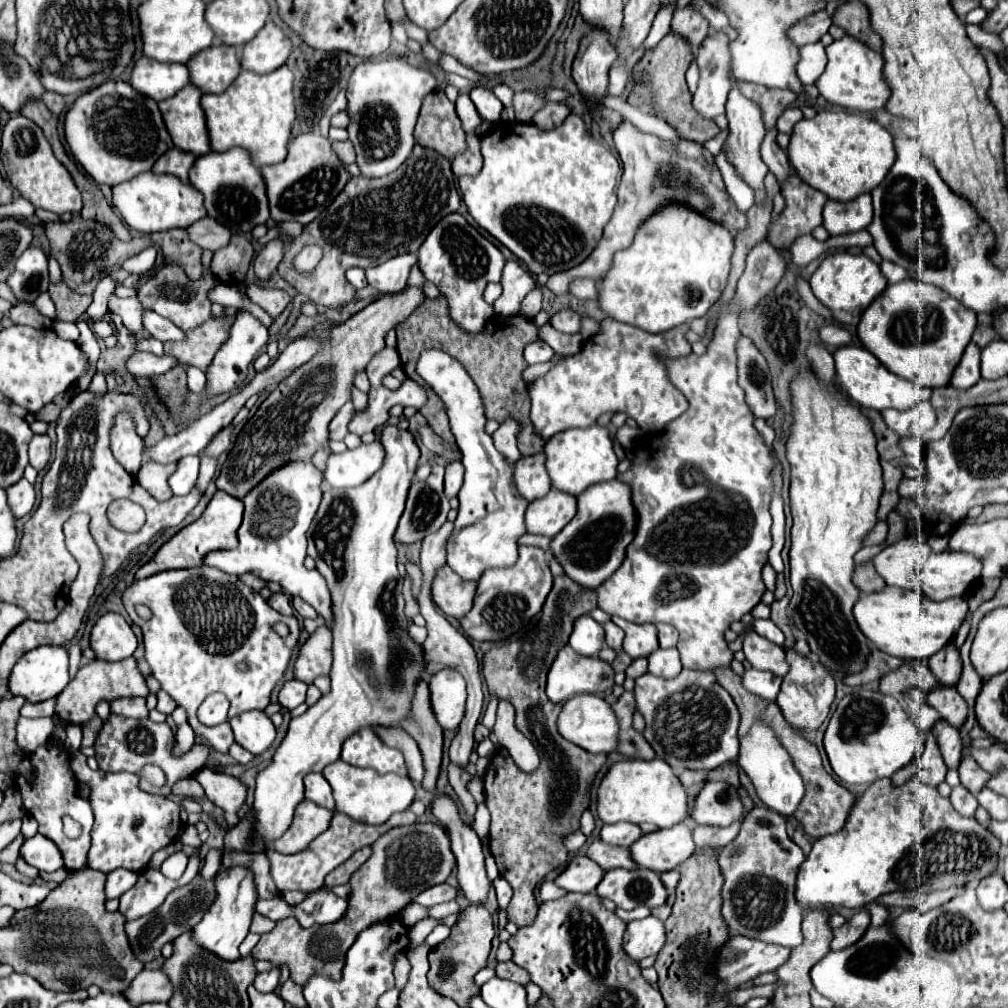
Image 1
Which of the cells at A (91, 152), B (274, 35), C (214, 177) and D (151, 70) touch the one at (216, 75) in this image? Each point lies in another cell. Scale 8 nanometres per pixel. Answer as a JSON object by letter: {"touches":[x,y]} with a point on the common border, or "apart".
{"A":"apart","B":{"touches":[239,59]},"C":"apart","D":{"touches":[188,73]}}

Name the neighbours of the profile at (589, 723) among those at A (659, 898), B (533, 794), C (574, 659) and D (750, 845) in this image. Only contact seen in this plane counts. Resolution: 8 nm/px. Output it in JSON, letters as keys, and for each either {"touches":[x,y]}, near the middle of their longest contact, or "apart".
{"A":"apart","B":{"touches":[573,742]},"C":{"touches":[582,693]},"D":"apart"}

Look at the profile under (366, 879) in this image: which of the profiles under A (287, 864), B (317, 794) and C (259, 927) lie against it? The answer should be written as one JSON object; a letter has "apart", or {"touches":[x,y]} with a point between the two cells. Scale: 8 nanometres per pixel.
{"A":{"touches":[393,828]},"B":"apart","C":{"touches":[269,931]}}

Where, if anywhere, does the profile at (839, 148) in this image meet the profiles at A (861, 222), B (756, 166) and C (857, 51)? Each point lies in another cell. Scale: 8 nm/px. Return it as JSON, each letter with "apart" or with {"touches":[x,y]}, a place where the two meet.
{"A":{"touches":[849,200]},"B":"apart","C":{"touches":[851,110]}}

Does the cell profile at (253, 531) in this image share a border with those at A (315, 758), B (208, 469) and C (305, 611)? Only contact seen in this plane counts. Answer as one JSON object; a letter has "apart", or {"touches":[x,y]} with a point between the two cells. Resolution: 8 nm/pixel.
{"A":{"touches":[330,595]},"B":"apart","C":{"touches":[307,602]}}

